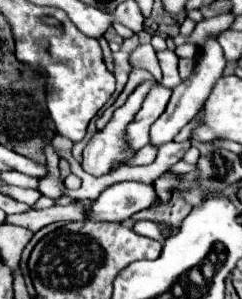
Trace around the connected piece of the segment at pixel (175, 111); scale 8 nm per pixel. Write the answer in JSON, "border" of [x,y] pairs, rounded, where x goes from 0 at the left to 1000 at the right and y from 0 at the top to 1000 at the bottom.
{"border":[[[860,130],[835,177],[810,184],[810,224],[802,224],[802,244],[785,264],[752,271],[719,304],[711,304],[711,324],[702,324],[702,344],[686,358],[686,371],[636,405],[636,418],[620,425],[620,485],[628,492],[661,492],[694,472],[719,465],[719,452],[826,371],[826,358],[851,344],[860,331],[860,311],[876,298],[876,284],[893,278],[893,264],[917,258],[917,237],[934,224],[934,197],[926,197],[926,177],[917,177],[917,157],[893,130]]]}

